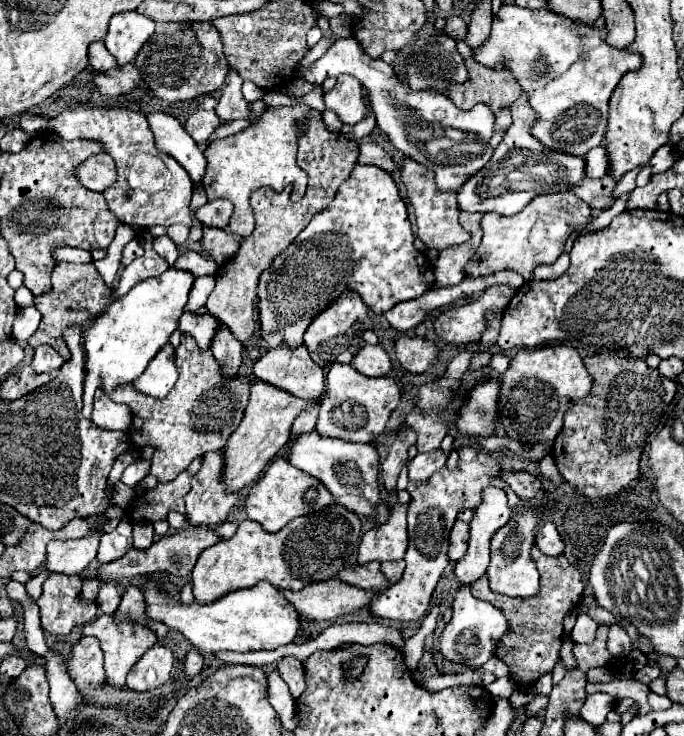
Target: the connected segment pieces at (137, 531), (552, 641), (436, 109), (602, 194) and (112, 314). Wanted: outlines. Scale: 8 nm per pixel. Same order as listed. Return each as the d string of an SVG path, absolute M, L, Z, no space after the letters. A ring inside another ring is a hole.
M134 522L132 536L134 536L134 548L144 550L154 542L154 528L150 522Z
M536 546L532 548L532 558L540 572L540 592L528 600L510 598L496 594L488 588L488 576L480 576L476 582L472 582L472 594L478 600L486 600L498 610L504 612L508 620L508 632L500 638L496 644L496 656L510 666L510 676L520 684L528 686L546 672L554 668L554 664L560 658L560 644L562 644L562 618L574 610L584 596L584 580L578 572L578 566L570 562L564 554L556 558L544 556Z
M354 38L336 40L320 60L304 70L304 80L310 84L322 84L328 76L340 74L352 74L368 88L378 126L388 134L398 152L412 156L436 174L440 190L458 192L460 184L490 160L494 152L490 148L494 116L482 104L464 112L456 108L448 96L440 96L440 92L410 92L406 82L398 80L390 64L366 56ZM450 128L454 128L454 138L448 138Z
M608 176L598 178L598 180L586 178L578 186L570 188L570 192L574 192L590 208L602 210L602 208L606 208L612 202L612 190L614 190L614 186L616 186L616 182L612 178L608 178Z
M168 268L168 272L138 282L126 296L116 298L104 308L90 328L84 330L84 352L86 352L86 380L84 380L84 408L82 414L92 414L94 392L100 388L104 394L120 384L132 382L140 376L158 350L168 342L168 336L176 330L182 308L186 306L188 292L194 276L184 270Z

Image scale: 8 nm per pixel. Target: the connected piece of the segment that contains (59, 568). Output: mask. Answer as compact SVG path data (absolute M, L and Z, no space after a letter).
M86 536L80 540L52 540L48 544L46 570L56 574L80 574L94 558L100 536Z

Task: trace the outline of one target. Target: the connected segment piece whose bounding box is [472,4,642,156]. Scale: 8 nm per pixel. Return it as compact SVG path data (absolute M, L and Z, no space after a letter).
M502 4L500 10L494 14L490 36L482 42L482 46L472 50L472 58L492 70L506 68L512 72L516 82L520 84L522 92L528 96L528 104L536 112L536 122L530 128L532 136L550 150L584 156L590 148L600 146L606 132L606 118L608 118L608 100L628 70L636 70L642 64L640 54L628 54L626 50L618 50L606 44L606 28L584 26L578 22L568 20L548 8L526 10L516 4Z

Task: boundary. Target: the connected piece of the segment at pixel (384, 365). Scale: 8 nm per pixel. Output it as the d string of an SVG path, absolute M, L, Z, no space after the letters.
M366 344L366 346L362 346L356 352L352 364L354 364L354 368L358 372L362 372L364 376L372 376L372 378L386 376L390 372L390 358L388 358L386 350L380 344L376 344L376 346Z

